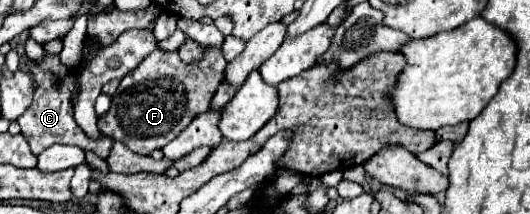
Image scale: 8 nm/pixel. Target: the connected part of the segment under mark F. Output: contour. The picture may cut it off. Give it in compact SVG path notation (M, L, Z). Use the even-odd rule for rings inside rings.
M208 47L202 53L200 61L194 63L184 63L178 55L178 51L164 51L164 49L156 49L154 53L150 53L134 71L130 71L118 85L116 93L112 95L112 105L108 109L106 115L102 115L98 119L98 129L112 137L122 141L130 151L140 153L140 155L150 155L154 149L162 149L164 145L168 145L182 129L186 129L190 125L190 121L208 111L212 97L218 89L218 85L224 81L222 75L226 71L226 59L222 55L220 49L216 47Z

